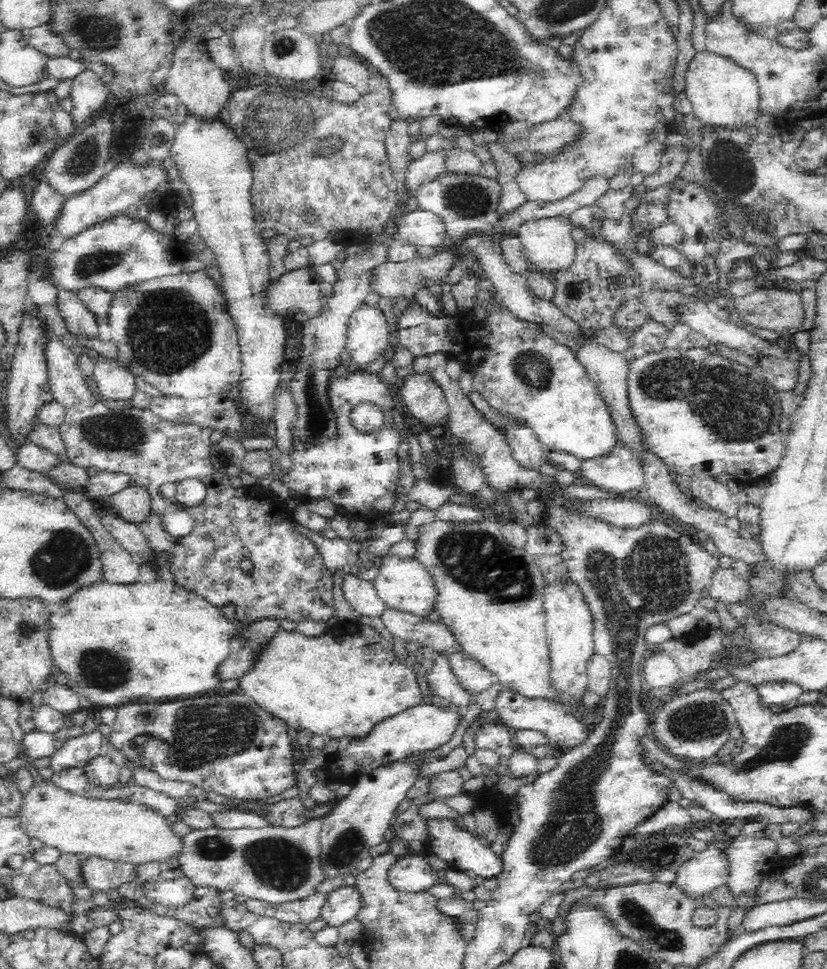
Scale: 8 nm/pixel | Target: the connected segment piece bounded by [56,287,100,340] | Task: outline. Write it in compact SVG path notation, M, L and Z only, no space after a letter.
M58 287L58 312L68 332L100 340L99 318L94 315L70 289Z

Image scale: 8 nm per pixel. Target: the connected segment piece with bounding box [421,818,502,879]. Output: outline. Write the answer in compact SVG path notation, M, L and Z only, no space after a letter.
M430 818L428 821L428 844L421 851L426 854L439 856L446 862L447 869L460 872L474 872L478 876L494 878L502 872L502 859L494 853L489 846L484 845L474 835L466 829L459 821L448 818Z

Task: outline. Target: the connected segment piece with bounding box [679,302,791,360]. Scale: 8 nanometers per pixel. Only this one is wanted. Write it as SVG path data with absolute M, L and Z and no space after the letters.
M704 302L686 304L679 307L679 312L682 315L680 322L687 324L692 331L706 336L713 345L720 344L720 346L726 346L726 348L736 350L736 352L752 358L752 360L762 360L762 358L791 358L788 352L778 347L776 341L762 339L760 335L754 335L746 331L742 326L737 326L735 322L728 320L718 311L714 310L712 305Z

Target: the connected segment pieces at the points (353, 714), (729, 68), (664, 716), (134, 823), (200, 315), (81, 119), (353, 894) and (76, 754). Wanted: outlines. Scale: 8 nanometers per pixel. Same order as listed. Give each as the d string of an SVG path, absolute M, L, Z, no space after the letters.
M278 630L268 647L259 657L258 665L240 680L240 692L244 692L263 710L280 718L287 727L310 731L313 735L339 740L364 740L385 721L397 718L406 710L422 704L415 672L418 662L407 665L398 660L393 652L392 642L382 638L370 646L348 646L346 638L336 638L334 633L324 632L320 636L308 637L295 630Z
M706 49L693 56L685 74L684 91L693 104L694 116L700 118L704 126L734 130L753 124L754 118L761 114L759 88L758 79L752 71Z
M698 690L688 692L688 694L679 694L670 702L663 704L654 716L651 731L655 735L656 742L682 761L706 762L715 759L716 752L731 738L730 732L737 726L734 708L728 700L722 697L721 692L714 692L714 690Z
M36 778L34 786L30 788L30 792L26 792L24 794L24 798L22 798L21 807L15 812L15 820L20 825L20 828L30 838L38 838L40 842L42 842L43 846L51 846L54 848L58 848L60 852L66 854L88 854L89 857L100 857L105 858L106 860L111 861L122 861L129 862L136 866L146 863L151 863L152 861L168 861L169 859L181 849L181 837L176 835L172 829L171 825L166 822L166 819L159 813L145 806L138 805L135 803L127 802L126 800L119 800L111 797L103 797L101 799L94 798L86 798L85 796L73 794L73 792L69 792L68 790L63 790L59 788L53 780L50 779L41 779Z
M183 270L177 275L150 279L117 290L108 310L111 341L118 349L117 360L122 360L138 378L163 395L197 399L230 390L240 383L243 364L236 324L227 312L224 295L224 290L218 288L204 270L193 273Z
M82 72L73 80L70 98L74 108L69 112L71 124L79 128L84 122L88 122L94 112L102 108L107 102L110 91L108 84L100 79L101 73Z
M355 884L342 885L327 893L320 916L327 925L338 927L349 920L356 919L361 908L362 891Z
M100 728L74 738L68 738L59 744L56 752L50 756L50 765L54 772L68 767L83 767L105 750L106 730Z

